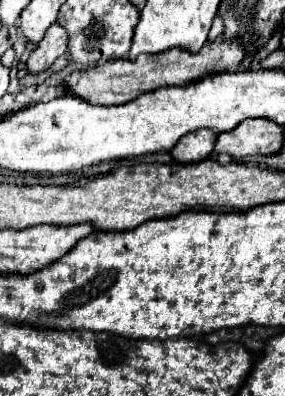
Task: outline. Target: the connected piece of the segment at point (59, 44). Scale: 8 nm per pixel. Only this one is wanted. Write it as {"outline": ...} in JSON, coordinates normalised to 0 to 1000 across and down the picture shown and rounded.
{"outline":[[[193,58],[158,83],[151,104],[123,119],[123,129],[109,129],[109,139],[95,149],[95,179],[102,184],[165,179],[186,164],[186,154],[228,134],[228,124],[235,124],[235,83],[228,83],[228,73],[214,73],[214,63]]]}

